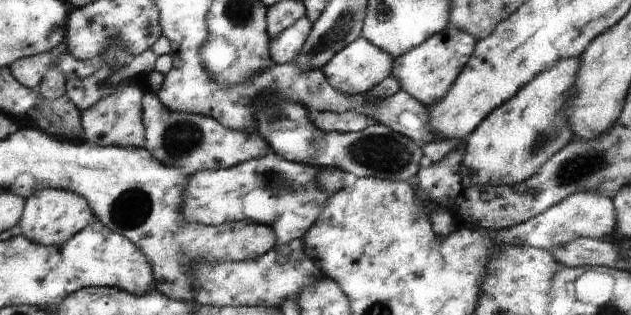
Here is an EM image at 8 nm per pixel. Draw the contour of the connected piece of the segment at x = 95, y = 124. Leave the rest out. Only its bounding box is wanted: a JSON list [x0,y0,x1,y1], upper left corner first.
[81,83,145,148]

